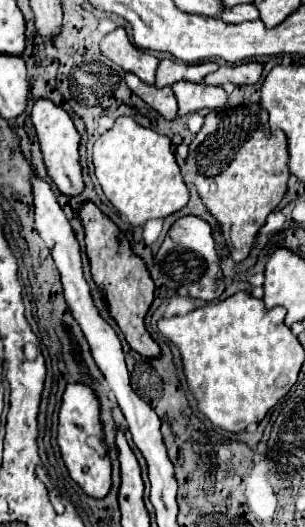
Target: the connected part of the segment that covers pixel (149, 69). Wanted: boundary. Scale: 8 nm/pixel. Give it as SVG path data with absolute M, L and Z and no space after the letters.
M116 28L108 36L104 36L100 42L100 50L106 58L122 66L126 72L134 72L146 84L154 84L158 58L136 48L124 28Z

